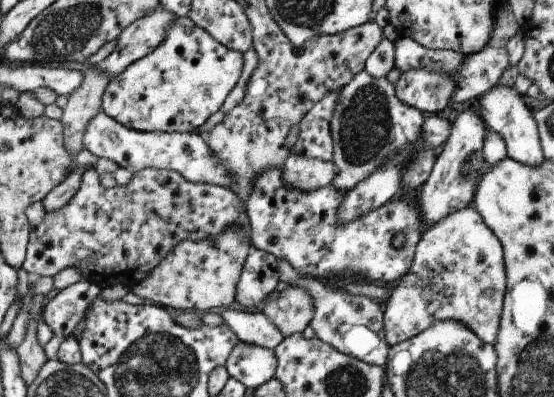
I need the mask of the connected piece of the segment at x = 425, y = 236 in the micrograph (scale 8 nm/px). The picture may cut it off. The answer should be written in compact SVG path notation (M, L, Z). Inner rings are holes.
M468 205L423 230L409 271L399 279L399 284L384 303L380 304L383 309L385 340L389 347L395 346L418 335L430 327L433 321L451 319L462 322L482 343L493 346L498 333L505 291L506 274L500 242L483 224L471 205Z

